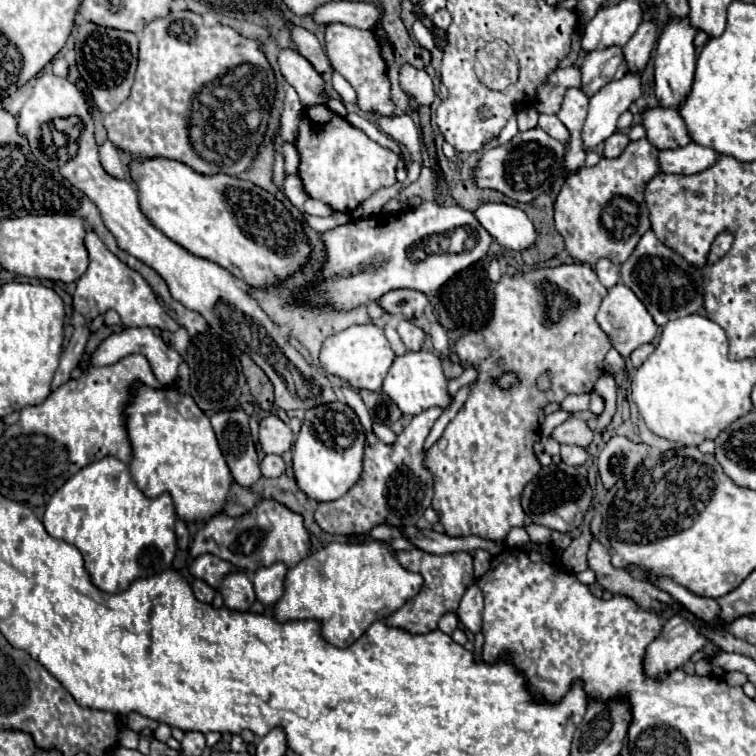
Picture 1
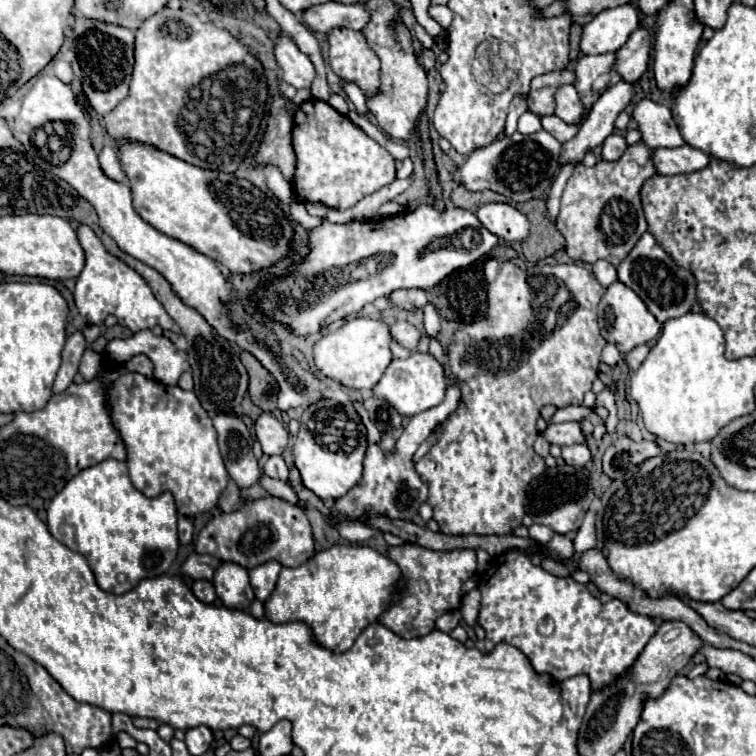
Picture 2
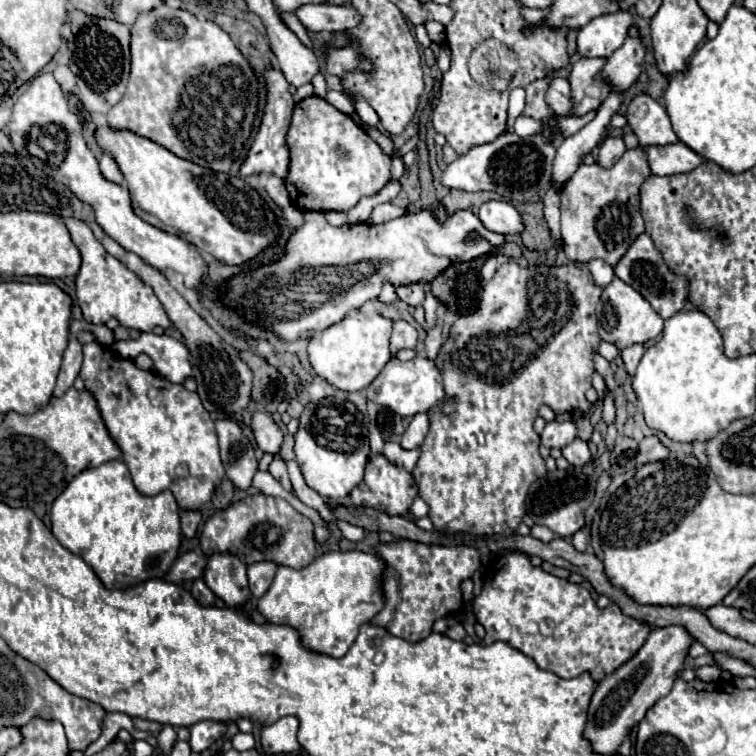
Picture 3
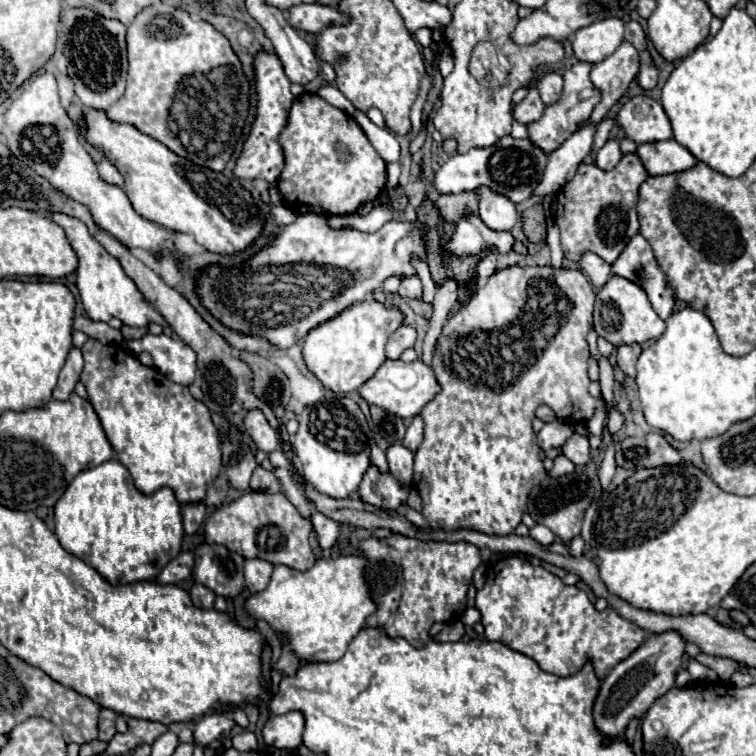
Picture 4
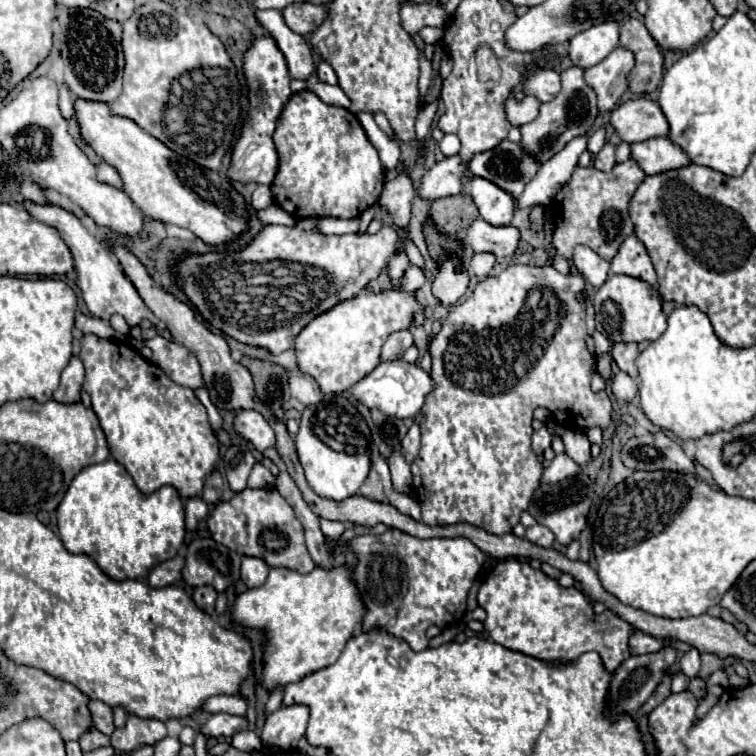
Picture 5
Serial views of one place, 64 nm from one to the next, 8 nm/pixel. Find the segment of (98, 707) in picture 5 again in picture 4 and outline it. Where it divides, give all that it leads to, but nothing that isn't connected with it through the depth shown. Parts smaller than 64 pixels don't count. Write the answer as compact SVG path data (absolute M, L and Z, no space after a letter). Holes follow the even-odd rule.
M100 708L100 720L98 720L98 736L100 740L110 740L116 734L116 714L108 708Z

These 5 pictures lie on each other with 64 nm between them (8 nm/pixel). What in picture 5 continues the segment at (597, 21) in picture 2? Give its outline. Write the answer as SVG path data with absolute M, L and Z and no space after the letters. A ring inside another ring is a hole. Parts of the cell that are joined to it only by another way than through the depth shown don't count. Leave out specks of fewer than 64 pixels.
M604 22L596 24L580 34L576 34L570 40L568 56L574 62L574 66L590 68L598 62L602 62L614 48L618 48L618 36L620 28L616 22Z

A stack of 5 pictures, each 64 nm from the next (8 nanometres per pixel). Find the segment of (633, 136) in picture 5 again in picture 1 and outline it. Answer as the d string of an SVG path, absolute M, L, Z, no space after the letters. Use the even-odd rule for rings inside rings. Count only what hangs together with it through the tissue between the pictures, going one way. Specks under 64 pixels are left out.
M656 106L656 108L644 108L640 114L646 138L658 150L680 148L690 142L690 136L686 132L684 120L678 114L678 110Z

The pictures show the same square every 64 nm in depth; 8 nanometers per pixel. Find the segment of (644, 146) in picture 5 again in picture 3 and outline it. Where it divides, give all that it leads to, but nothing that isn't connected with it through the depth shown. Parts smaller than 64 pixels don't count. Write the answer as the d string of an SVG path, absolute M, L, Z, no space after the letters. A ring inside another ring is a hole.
M682 142L666 144L666 146L648 146L648 148L644 148L644 154L650 164L652 174L656 174L656 176L690 172L704 162L702 156L698 156L694 150L690 150Z

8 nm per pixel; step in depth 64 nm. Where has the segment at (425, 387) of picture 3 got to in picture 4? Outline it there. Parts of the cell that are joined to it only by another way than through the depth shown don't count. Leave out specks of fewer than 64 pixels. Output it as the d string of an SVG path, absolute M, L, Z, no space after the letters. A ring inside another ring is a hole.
M386 360L372 380L364 382L358 390L358 394L368 402L374 404L398 418L414 418L420 414L420 410L440 392L440 386L434 378L434 372L430 366L426 366L422 360L414 360L410 364L402 360Z

